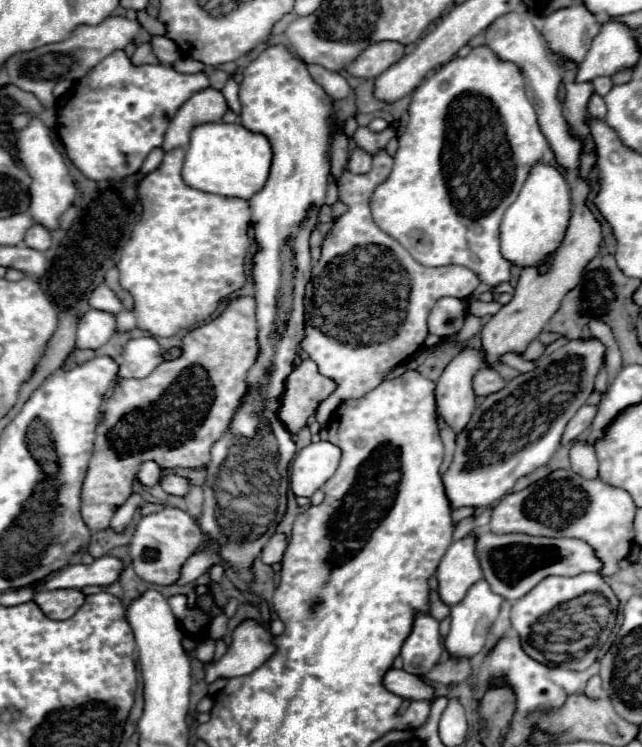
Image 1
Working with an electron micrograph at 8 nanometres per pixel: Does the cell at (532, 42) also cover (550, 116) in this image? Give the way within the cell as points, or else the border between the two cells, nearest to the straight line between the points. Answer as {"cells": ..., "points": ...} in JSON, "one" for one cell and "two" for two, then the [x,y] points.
{"cells":"one","points":[[550,83]]}

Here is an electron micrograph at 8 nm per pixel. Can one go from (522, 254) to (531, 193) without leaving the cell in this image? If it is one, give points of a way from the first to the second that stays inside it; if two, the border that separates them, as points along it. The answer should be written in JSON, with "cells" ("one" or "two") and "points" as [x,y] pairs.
{"cells":"one","points":[[522,207]]}

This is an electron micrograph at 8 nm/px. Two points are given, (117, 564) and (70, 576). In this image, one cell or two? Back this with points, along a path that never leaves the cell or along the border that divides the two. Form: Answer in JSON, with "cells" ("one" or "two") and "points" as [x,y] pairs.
{"cells":"one","points":[[99,568],[94,578]]}

